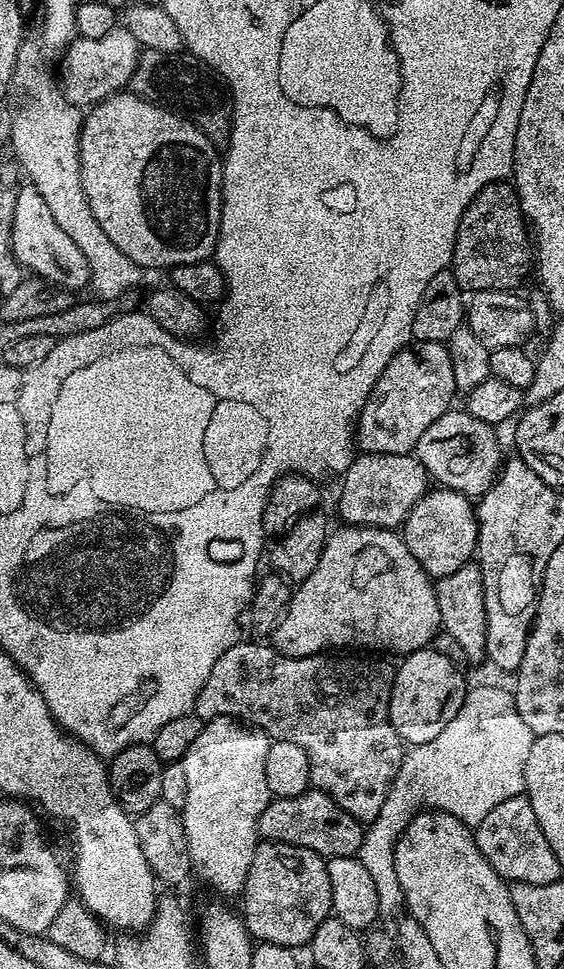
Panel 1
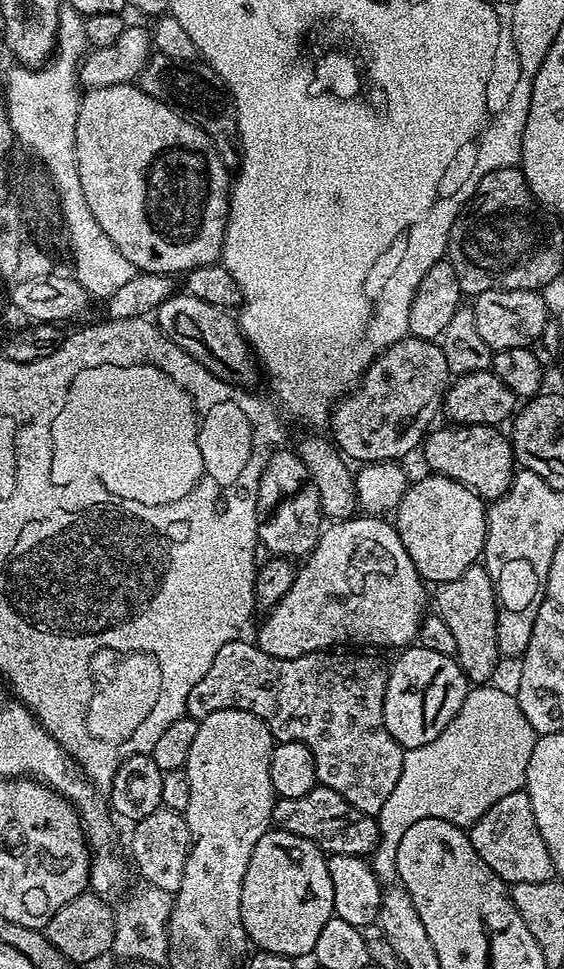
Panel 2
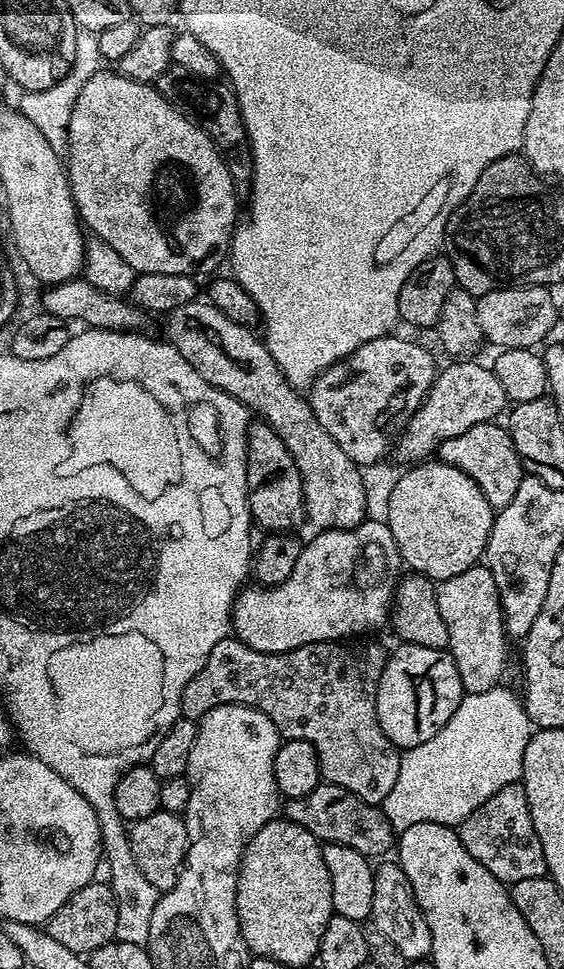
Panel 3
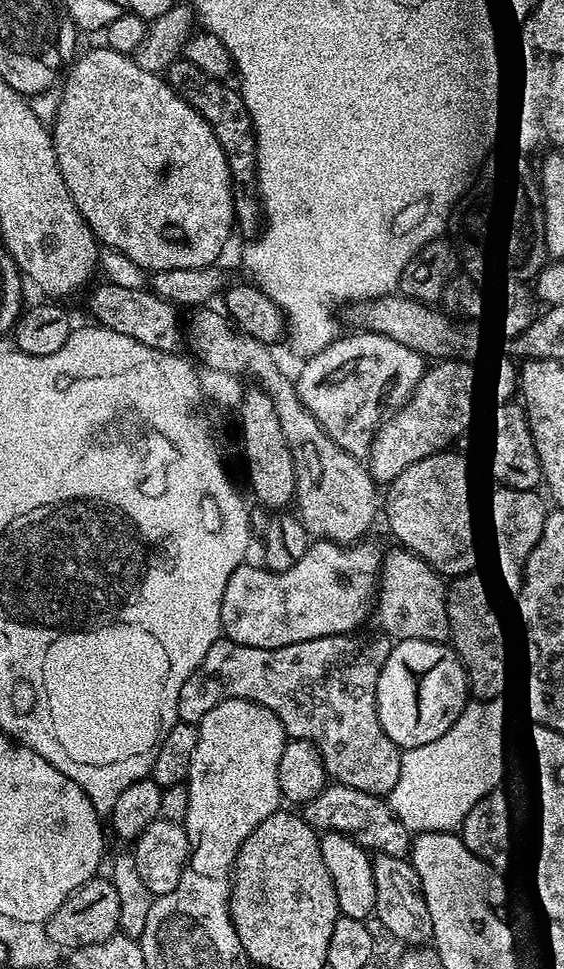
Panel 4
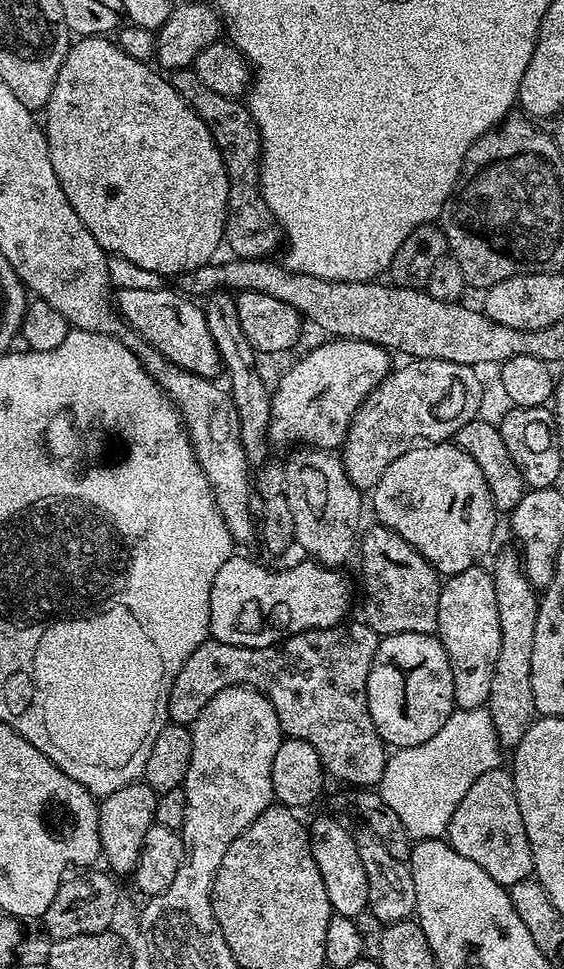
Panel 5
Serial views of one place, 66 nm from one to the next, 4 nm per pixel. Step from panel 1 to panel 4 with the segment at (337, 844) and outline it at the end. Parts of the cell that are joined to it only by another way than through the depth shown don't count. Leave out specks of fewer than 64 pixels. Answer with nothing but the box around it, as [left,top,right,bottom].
[302,783,410,857]

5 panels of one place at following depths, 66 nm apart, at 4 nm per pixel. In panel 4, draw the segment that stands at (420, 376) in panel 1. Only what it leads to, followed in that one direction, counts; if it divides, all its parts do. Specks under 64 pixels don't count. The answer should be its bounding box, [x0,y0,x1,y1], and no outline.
[294,330,426,458]

